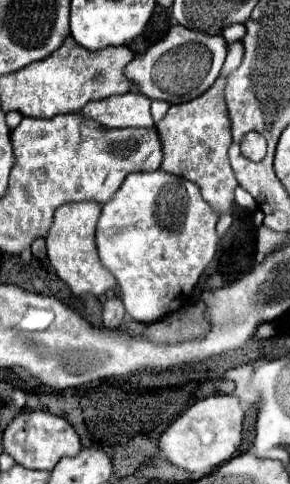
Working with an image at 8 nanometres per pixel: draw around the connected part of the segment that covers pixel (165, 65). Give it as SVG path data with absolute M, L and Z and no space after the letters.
M173 25L165 39L155 43L145 51L145 55L135 57L127 69L125 75L139 87L143 95L149 99L161 99L171 105L185 103L201 93L205 93L215 79L221 73L223 61L227 53L227 43L223 35L207 35L201 31L187 29L183 25Z

